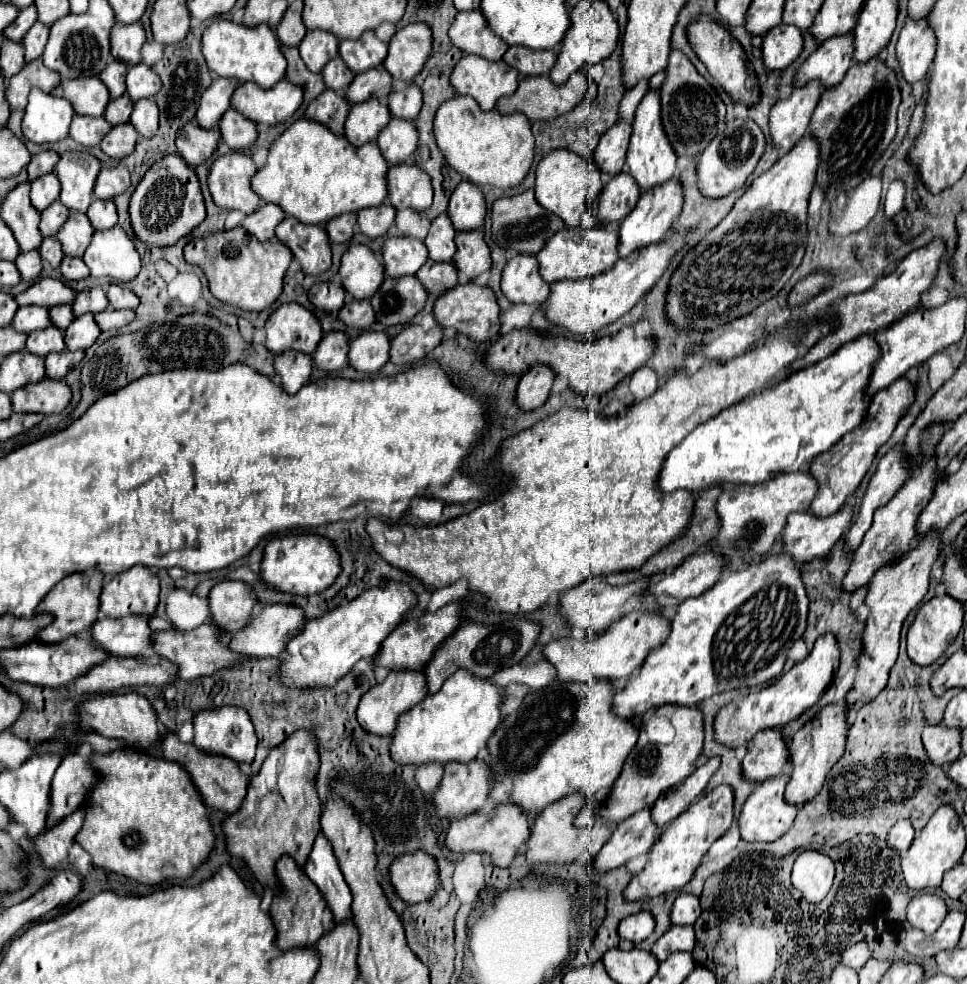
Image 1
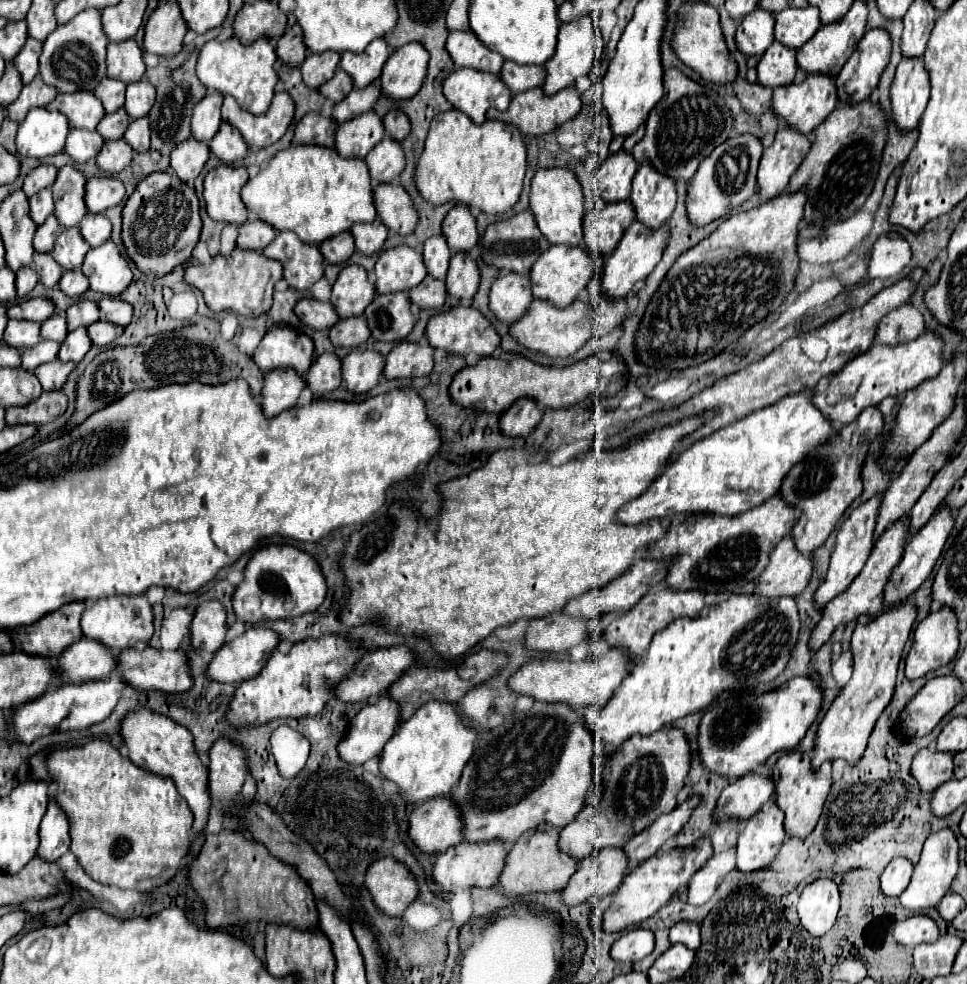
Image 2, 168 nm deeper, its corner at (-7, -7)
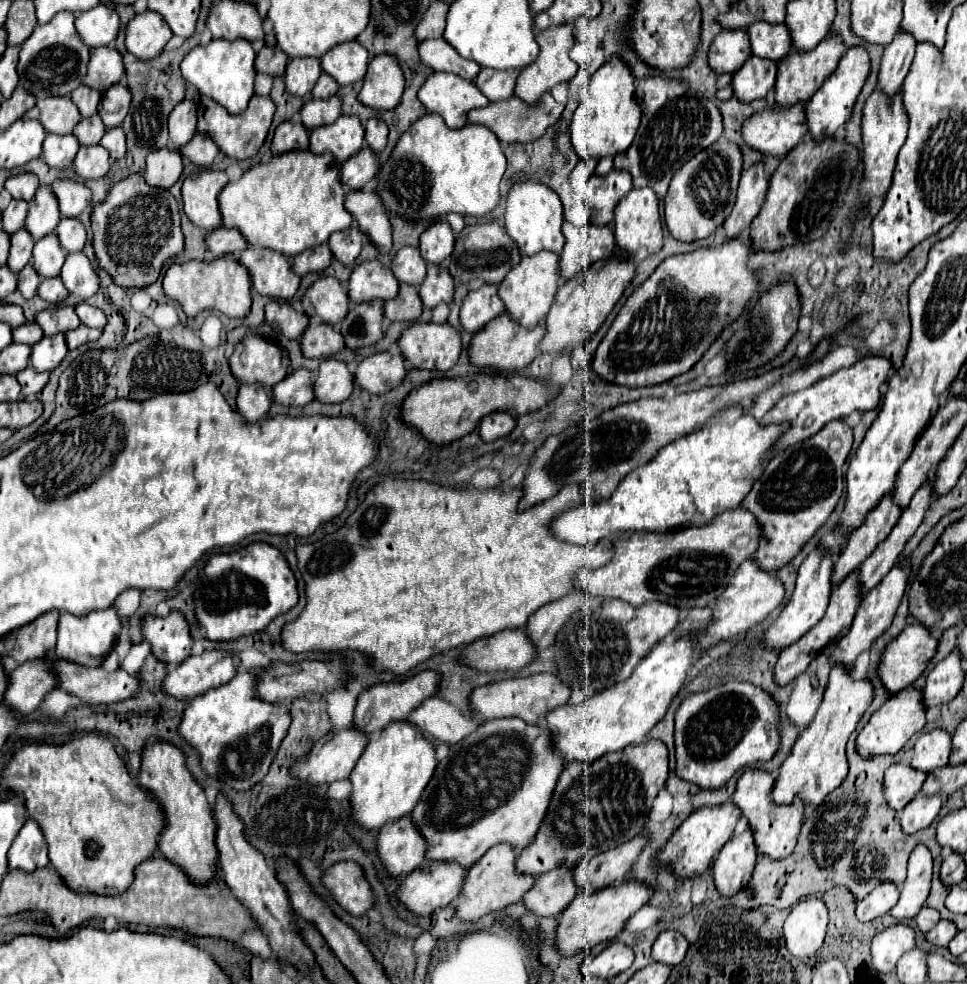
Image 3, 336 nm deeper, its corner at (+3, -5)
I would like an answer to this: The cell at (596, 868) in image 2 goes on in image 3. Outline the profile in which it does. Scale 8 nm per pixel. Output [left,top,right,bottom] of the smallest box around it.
[522,866,578,916]

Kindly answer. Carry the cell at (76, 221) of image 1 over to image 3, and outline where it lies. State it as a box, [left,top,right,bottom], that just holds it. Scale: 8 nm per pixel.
[34,234,66,278]

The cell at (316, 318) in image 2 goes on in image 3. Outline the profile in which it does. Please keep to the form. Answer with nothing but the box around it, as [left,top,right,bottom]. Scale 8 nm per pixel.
[266,300,310,338]

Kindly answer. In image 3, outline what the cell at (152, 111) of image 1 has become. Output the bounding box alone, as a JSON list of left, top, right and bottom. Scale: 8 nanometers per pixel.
[100,126,126,160]

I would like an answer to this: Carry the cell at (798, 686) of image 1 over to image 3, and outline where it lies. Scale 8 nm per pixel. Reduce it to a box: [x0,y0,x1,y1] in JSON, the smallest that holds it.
[676,682,780,788]

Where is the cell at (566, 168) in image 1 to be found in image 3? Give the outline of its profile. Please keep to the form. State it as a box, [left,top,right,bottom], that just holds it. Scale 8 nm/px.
[504,180,564,256]

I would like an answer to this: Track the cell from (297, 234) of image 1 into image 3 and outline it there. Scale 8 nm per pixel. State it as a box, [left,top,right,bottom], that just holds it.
[238,248,302,300]

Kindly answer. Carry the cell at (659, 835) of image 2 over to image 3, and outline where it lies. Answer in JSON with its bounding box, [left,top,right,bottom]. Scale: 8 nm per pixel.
[574,834,648,890]

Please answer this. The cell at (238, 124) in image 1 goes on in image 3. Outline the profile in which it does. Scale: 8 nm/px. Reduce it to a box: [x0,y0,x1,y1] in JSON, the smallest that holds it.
[180,134,220,168]

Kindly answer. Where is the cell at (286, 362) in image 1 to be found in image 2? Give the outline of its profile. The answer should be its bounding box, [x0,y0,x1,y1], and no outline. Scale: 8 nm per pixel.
[262,370,304,418]

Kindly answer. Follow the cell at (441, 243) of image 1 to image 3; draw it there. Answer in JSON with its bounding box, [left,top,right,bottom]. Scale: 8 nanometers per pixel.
[392,246,428,286]

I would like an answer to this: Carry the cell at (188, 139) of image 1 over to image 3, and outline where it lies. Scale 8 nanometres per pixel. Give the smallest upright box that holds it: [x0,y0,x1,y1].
[144,150,184,188]

